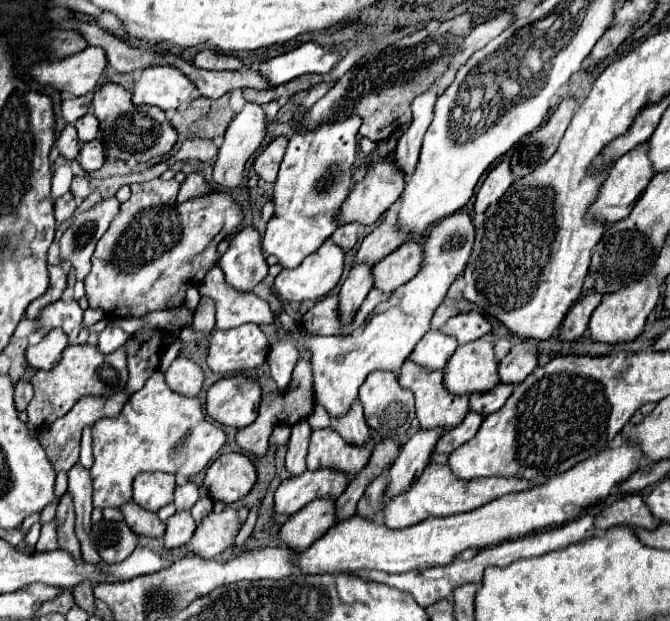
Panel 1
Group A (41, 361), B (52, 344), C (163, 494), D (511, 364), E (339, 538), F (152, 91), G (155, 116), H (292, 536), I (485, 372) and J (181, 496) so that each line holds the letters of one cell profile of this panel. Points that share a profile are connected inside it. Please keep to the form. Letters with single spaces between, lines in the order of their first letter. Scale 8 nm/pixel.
A B
C
D
E
F
G
H
I
J

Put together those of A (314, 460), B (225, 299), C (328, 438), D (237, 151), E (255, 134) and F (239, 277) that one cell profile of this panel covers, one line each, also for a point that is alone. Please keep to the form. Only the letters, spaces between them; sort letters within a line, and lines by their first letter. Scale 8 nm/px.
A C
B
D E
F

